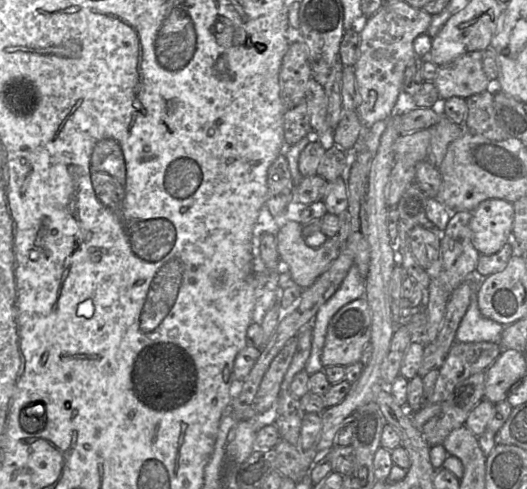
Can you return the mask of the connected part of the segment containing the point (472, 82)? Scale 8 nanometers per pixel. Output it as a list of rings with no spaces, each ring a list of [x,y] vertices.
[[[470,51],[447,63],[439,65],[433,82],[438,90],[440,98],[445,100],[452,96],[458,96],[466,99],[484,90],[491,91],[494,96],[494,93],[499,90],[497,79],[496,81],[488,79],[483,70],[482,61],[483,51]]]

